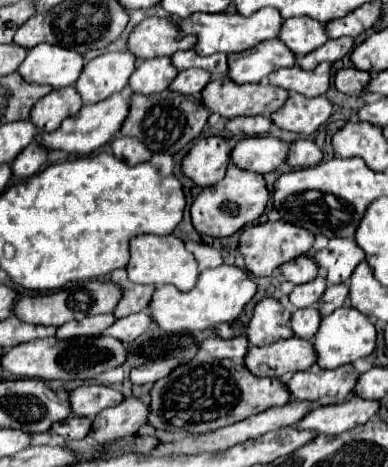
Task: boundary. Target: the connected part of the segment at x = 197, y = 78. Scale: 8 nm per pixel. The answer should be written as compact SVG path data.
M190 68L190 70L182 70L176 76L170 90L176 90L180 94L200 94L208 82L210 82L210 74L206 70Z

